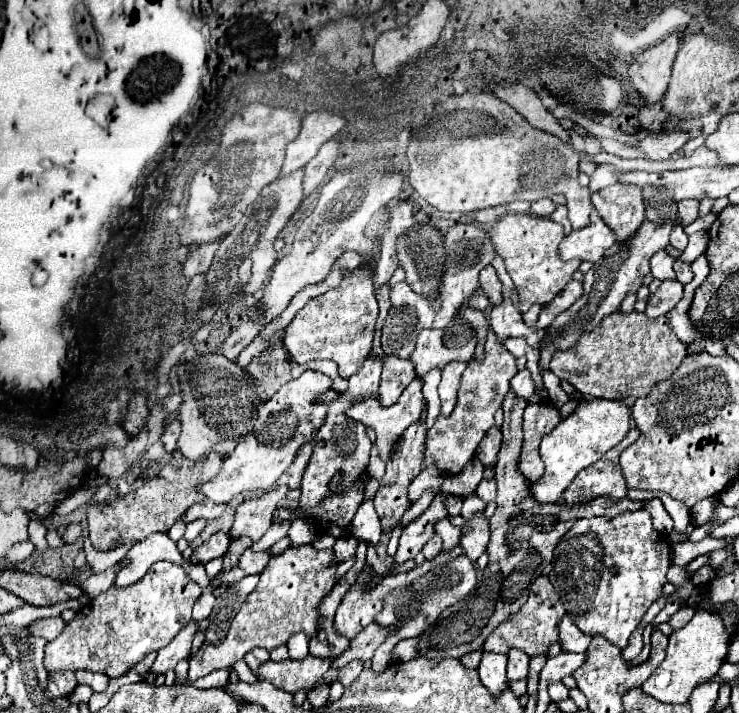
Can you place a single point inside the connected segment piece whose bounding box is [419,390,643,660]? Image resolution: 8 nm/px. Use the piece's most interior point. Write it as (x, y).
(524, 533)

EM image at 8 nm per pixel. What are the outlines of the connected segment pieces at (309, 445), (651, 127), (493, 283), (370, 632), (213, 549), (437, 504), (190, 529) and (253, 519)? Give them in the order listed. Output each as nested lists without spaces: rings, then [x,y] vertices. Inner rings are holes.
[[[307,440],[307,442],[299,448],[293,464],[281,474],[281,478],[277,480],[277,484],[285,484],[285,486],[289,486],[289,488],[299,488],[299,486],[301,486],[301,478],[303,478],[303,470],[305,470],[305,466],[307,466],[307,460],[309,460],[311,452],[313,452],[313,440]]]
[[[657,100],[653,104],[645,104],[639,112],[639,122],[641,128],[649,130],[651,134],[659,134],[659,124],[663,124],[667,118],[667,114],[663,112],[663,102]]]
[[[485,266],[481,270],[481,276],[479,276],[479,284],[483,288],[483,292],[489,296],[489,300],[495,304],[497,300],[501,300],[503,292],[501,292],[501,280],[497,278],[497,272],[493,266]]]
[[[369,624],[367,628],[363,628],[363,632],[359,632],[351,640],[351,646],[333,660],[331,668],[343,668],[351,660],[361,660],[361,662],[371,660],[373,652],[379,648],[381,640],[385,640],[385,632],[381,632],[381,628],[377,628],[377,624]]]
[[[217,532],[217,534],[213,534],[207,542],[203,542],[201,546],[195,548],[191,560],[193,560],[195,564],[199,564],[199,562],[205,564],[205,562],[209,562],[209,560],[213,560],[213,558],[223,556],[223,554],[227,552],[227,548],[229,548],[229,534]]]
[[[435,496],[435,500],[431,502],[431,506],[419,516],[415,518],[411,524],[405,526],[401,538],[399,538],[399,548],[397,548],[397,554],[393,556],[395,560],[395,566],[415,558],[423,544],[435,534],[433,530],[433,522],[441,520],[441,518],[447,518],[447,512],[445,512],[445,506],[441,504],[441,498]]]
[[[199,518],[199,520],[193,520],[193,522],[189,522],[189,524],[187,524],[185,538],[189,540],[189,544],[193,544],[193,540],[199,536],[199,532],[205,528],[205,524],[207,524],[207,520],[203,520],[203,518]]]
[[[277,486],[269,492],[265,492],[263,496],[243,500],[235,512],[235,522],[229,532],[231,538],[249,536],[253,542],[257,542],[271,526],[271,516],[275,512],[277,504],[285,498],[287,490],[289,488],[285,488],[285,486]]]

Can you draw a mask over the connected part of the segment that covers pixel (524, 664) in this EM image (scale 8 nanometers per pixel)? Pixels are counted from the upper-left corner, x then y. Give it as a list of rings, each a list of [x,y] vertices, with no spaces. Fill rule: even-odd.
[[[509,648],[507,654],[507,678],[511,682],[527,678],[529,672],[529,656],[525,652],[521,652],[519,648]]]

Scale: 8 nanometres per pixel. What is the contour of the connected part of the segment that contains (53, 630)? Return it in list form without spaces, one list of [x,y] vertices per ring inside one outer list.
[[[55,616],[55,618],[43,618],[43,620],[37,620],[31,630],[35,636],[43,636],[45,640],[55,640],[61,630],[65,628],[65,622],[61,616]]]

